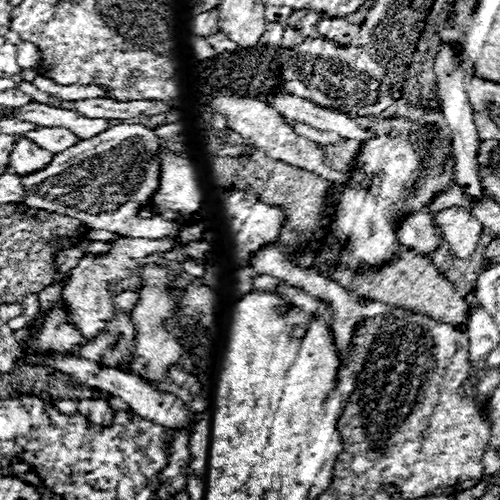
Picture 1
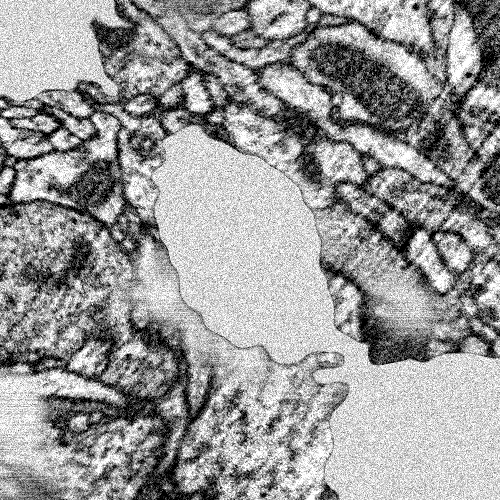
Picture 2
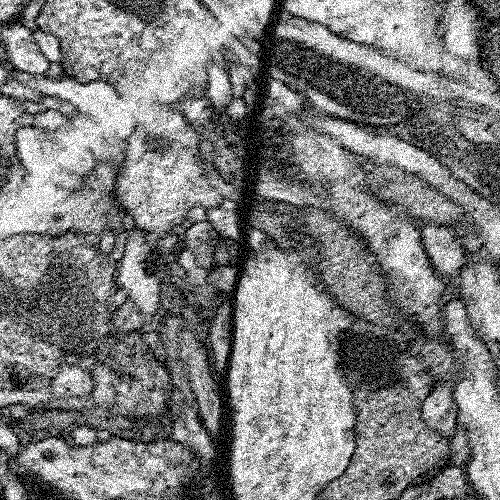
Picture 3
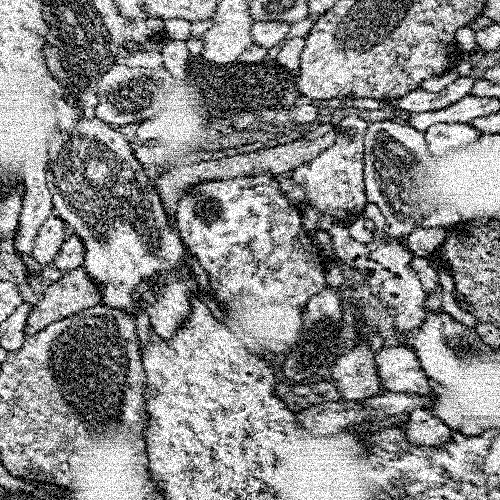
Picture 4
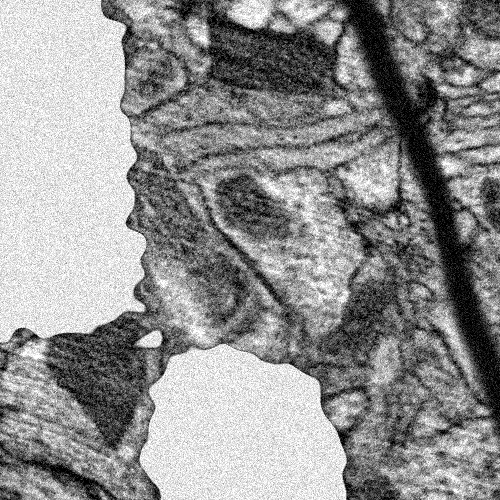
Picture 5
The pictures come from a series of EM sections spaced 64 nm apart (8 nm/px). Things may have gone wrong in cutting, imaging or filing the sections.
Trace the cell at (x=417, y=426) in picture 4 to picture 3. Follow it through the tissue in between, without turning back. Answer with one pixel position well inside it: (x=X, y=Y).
(x=80, y=436)

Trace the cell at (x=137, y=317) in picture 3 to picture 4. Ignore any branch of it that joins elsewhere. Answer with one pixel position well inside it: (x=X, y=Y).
(x=402, y=375)

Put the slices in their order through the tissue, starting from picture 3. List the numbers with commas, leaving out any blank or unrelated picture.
3, 2, 1, 4, 5

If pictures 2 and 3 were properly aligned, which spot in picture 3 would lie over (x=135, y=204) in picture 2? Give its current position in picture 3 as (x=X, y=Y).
(x=134, y=213)

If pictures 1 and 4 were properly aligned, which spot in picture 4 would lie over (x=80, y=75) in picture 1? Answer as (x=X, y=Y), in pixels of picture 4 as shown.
(x=425, y=65)

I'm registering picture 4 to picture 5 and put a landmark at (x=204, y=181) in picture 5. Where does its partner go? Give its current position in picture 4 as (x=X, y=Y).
(x=176, y=187)

